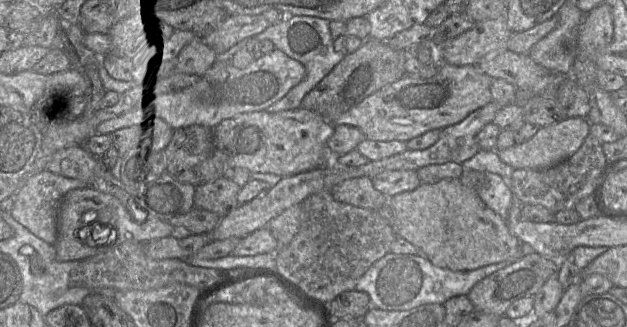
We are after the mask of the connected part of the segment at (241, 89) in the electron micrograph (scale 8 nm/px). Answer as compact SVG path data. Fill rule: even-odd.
M277 48L243 69L235 67L229 61L217 60L194 85L176 95L143 98L126 112L100 123L96 127L96 132L111 134L117 129L145 120L159 120L174 129L191 125L214 128L221 121L242 113L268 109L299 84L305 76L305 67Z

